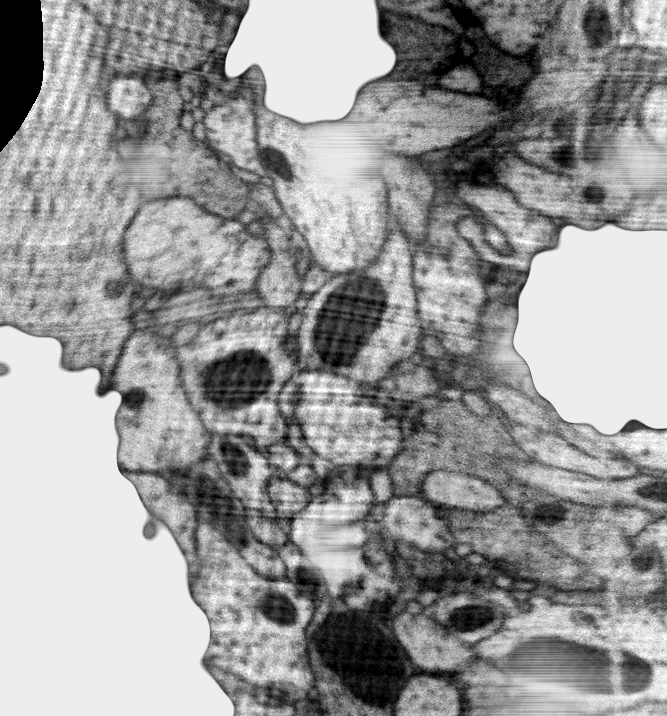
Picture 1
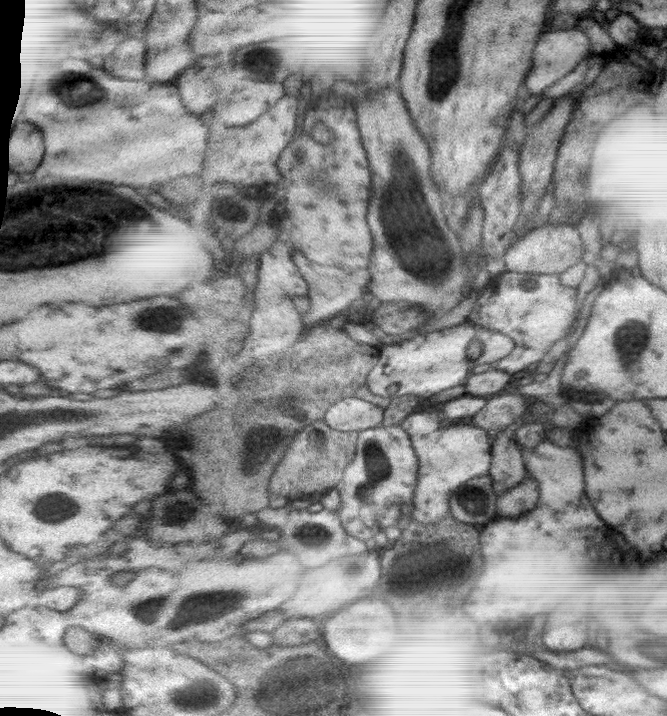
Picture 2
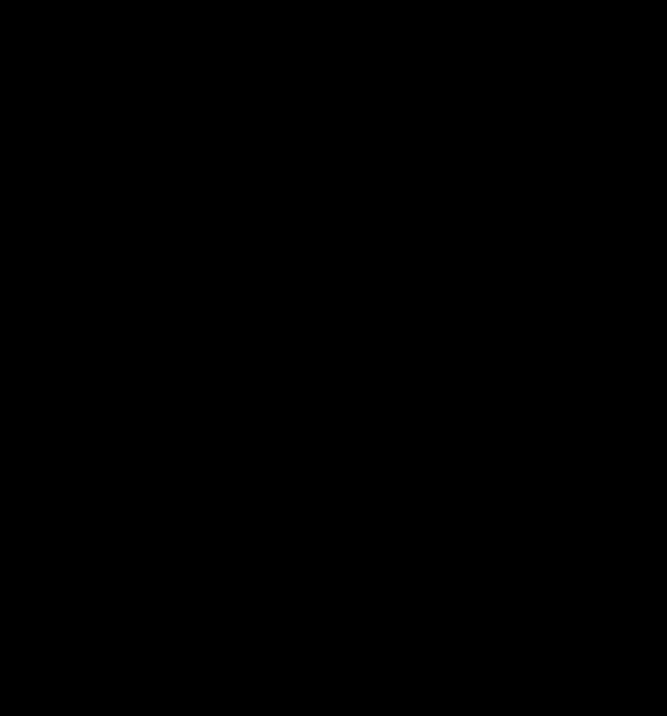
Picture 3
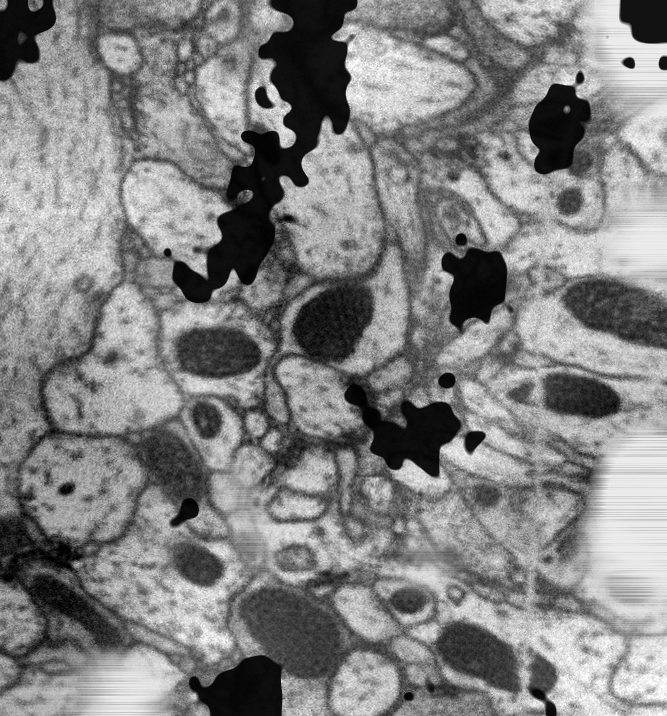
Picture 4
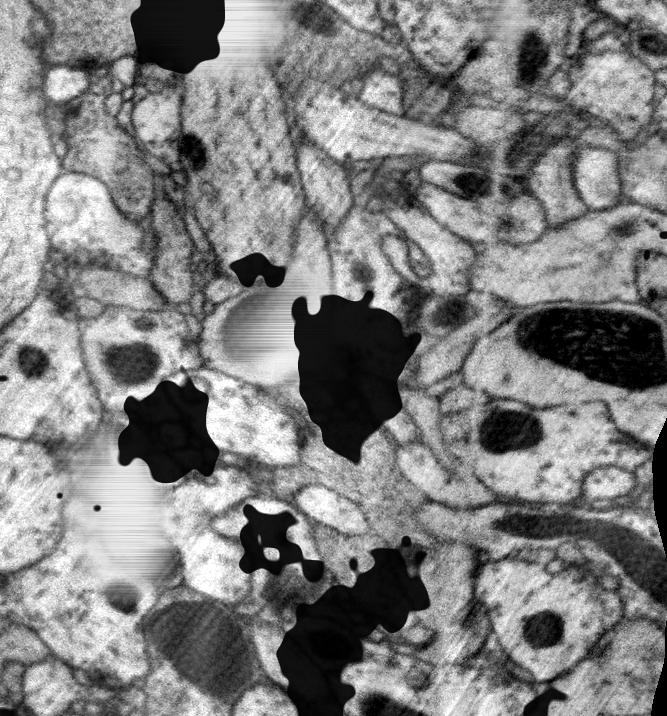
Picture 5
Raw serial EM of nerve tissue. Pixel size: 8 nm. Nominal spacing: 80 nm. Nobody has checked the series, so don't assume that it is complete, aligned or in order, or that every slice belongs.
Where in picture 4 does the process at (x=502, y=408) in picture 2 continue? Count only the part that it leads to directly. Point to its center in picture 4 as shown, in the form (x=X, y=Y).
(x=250, y=464)

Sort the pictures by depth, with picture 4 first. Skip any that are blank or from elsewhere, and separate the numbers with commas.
4, 1, 5, 2

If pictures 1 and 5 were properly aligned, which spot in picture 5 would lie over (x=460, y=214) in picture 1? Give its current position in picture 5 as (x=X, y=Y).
(x=380, y=230)

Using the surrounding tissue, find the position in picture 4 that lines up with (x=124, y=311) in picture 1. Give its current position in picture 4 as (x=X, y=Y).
(x=120, y=256)

